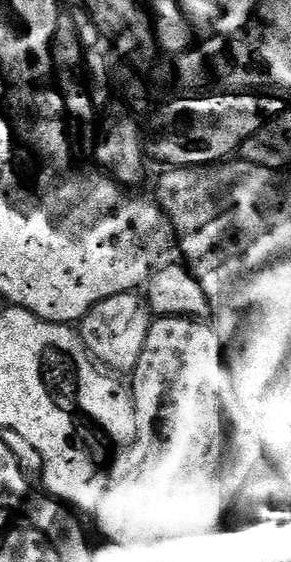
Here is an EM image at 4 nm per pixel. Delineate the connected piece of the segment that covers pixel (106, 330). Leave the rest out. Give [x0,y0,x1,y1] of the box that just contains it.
[78,292,153,371]

